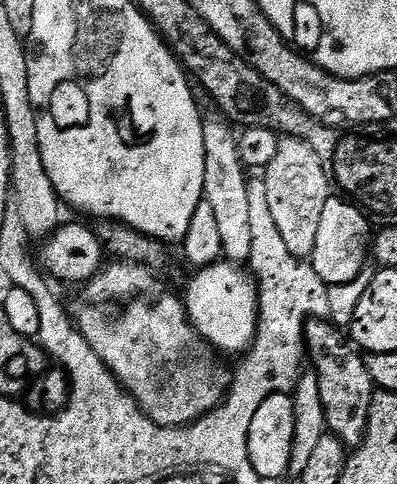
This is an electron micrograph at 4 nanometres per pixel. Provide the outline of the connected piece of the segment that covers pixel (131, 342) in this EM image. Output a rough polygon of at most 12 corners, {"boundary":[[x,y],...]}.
{"boundary":[[182,299],[120,316],[88,303],[80,334],[154,424],[218,407],[232,369]]}

